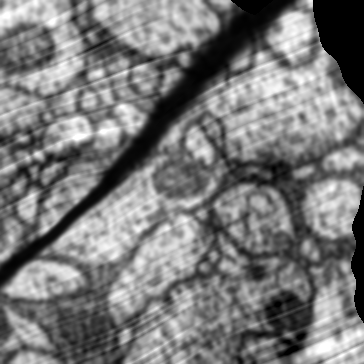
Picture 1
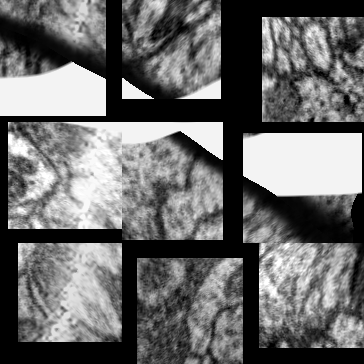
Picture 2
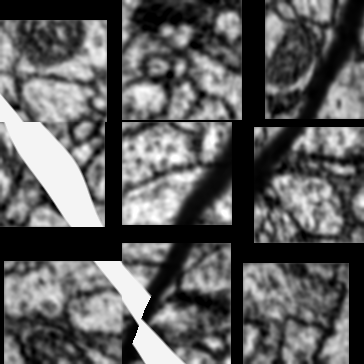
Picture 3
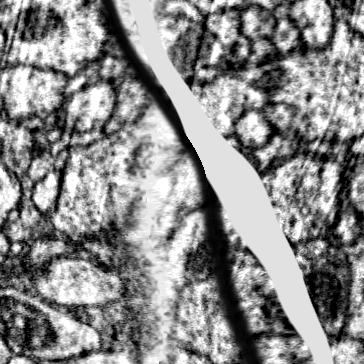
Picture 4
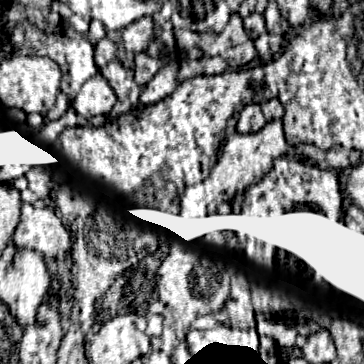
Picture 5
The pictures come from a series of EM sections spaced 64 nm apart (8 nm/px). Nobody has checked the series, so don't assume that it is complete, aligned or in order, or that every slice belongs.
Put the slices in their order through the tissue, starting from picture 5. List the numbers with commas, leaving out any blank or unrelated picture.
5, 2, 4, 1, 3

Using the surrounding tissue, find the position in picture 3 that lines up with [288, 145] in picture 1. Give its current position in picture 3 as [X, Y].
[351, 142]

